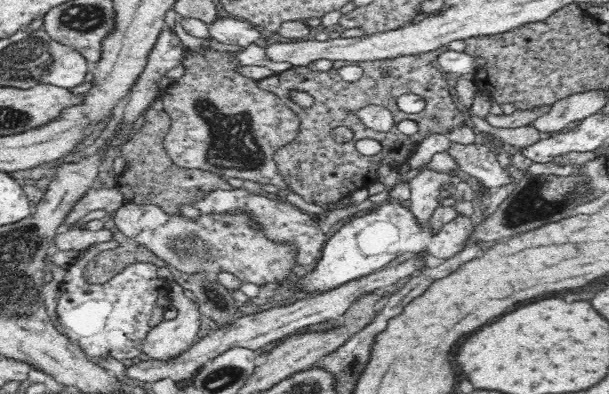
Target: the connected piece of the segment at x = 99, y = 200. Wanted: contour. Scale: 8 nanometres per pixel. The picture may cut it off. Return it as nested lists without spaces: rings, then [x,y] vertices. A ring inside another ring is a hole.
[[[95,184],[90,188],[76,203],[75,206],[66,214],[65,220],[60,225],[61,230],[72,230],[74,224],[80,221],[90,211],[104,209],[110,214],[124,205],[124,194],[115,186],[99,188]]]

